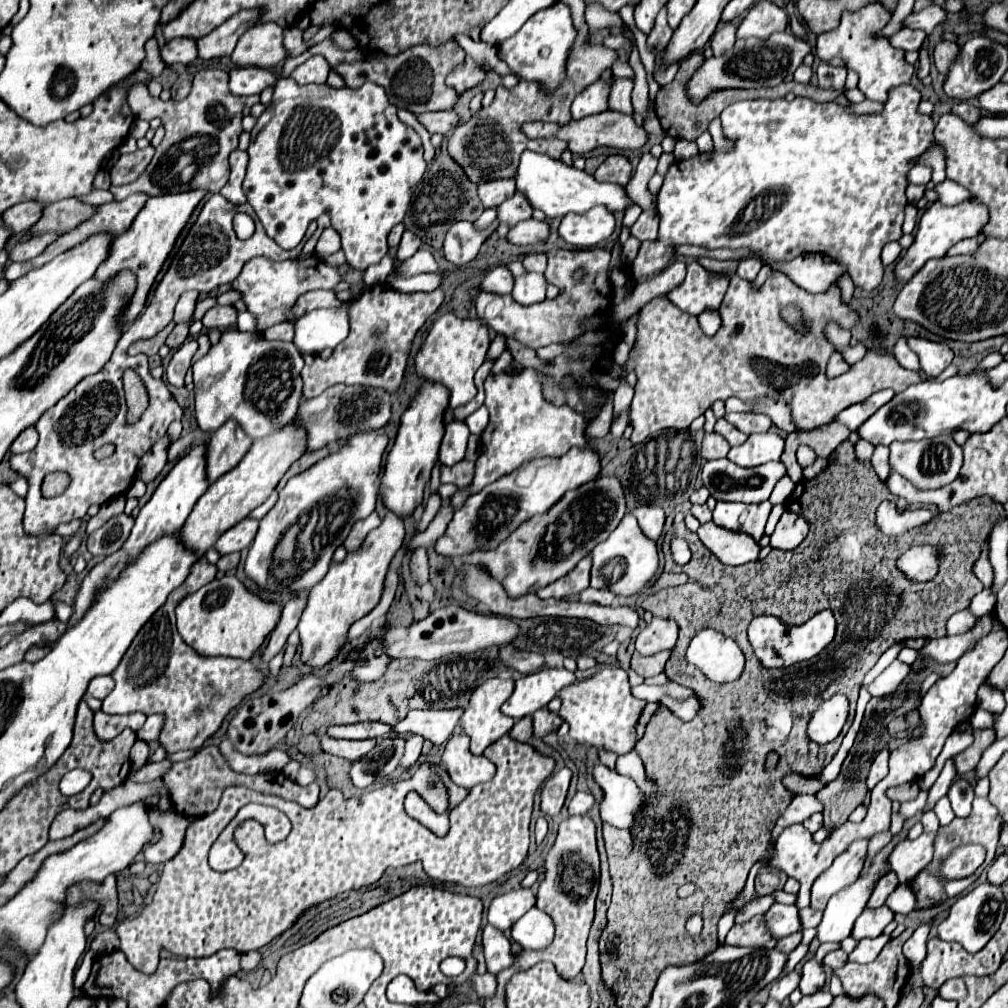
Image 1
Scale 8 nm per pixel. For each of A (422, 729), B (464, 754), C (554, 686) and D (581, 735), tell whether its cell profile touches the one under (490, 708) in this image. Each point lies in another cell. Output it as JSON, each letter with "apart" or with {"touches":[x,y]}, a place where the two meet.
{"A":{"touches":[459,718]},"B":{"touches":[469,743]},"C":{"touches":[504,702]},"D":"apart"}

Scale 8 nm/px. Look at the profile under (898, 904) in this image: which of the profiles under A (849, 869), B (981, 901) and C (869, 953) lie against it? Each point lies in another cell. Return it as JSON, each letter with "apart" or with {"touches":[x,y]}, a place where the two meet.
{"A":"apart","B":"apart","C":"apart"}

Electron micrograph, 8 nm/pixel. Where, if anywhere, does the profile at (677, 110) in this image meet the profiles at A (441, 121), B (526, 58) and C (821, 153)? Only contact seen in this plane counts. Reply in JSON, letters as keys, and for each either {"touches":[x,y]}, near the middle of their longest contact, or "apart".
{"A":"apart","B":"apart","C":{"touches":[747,99]}}

